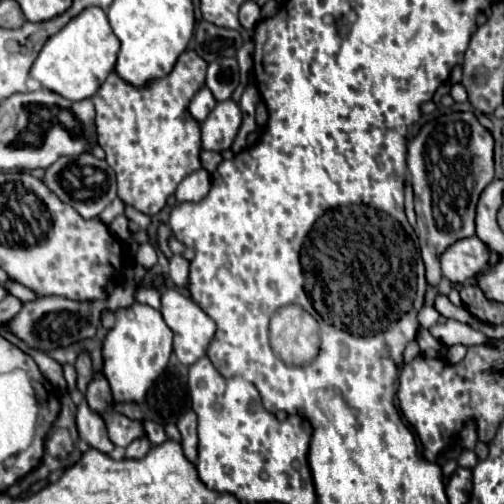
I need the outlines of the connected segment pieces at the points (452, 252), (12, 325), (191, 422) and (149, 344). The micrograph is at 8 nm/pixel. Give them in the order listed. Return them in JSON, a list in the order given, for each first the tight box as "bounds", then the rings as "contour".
[{"bounds":[441,237,489,281],"contour":[[[469,237],[453,243],[441,255],[441,269],[449,281],[473,279],[479,267],[485,267],[489,261],[489,249],[479,237]]]},{"bounds":[9,297,107,353],"contour":[[[39,297],[35,301],[23,303],[17,317],[9,319],[9,331],[21,339],[27,347],[37,349],[41,353],[49,353],[57,347],[67,347],[73,343],[79,343],[83,339],[91,339],[97,333],[97,327],[101,323],[101,311],[107,307],[105,301],[69,301],[63,297]]]},{"bounds":[177,411,197,463],"contour":[[[187,411],[177,421],[177,427],[183,437],[183,441],[181,441],[183,453],[191,463],[195,463],[195,459],[197,459],[197,415],[195,415],[195,411]]]},{"bounds":[103,303,173,401],"contour":[[[145,303],[115,311],[115,327],[107,333],[103,343],[103,375],[111,385],[113,399],[141,401],[151,383],[163,373],[173,353],[173,331],[167,327],[159,309]]]}]

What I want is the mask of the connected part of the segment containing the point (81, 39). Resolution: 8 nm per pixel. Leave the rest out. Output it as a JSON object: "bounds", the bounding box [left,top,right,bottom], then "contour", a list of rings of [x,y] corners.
{"bounds":[31,7,119,101],"contour":[[[89,7],[75,19],[71,19],[57,35],[53,35],[41,49],[39,57],[31,67],[31,77],[37,79],[45,89],[69,99],[81,101],[91,99],[97,89],[105,83],[107,75],[115,67],[119,53],[119,39],[115,39],[107,15],[99,7]]]}

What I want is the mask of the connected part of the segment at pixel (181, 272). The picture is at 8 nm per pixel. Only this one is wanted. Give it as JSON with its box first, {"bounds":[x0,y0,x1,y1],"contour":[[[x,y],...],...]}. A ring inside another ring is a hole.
{"bounds":[169,255,189,289],"contour":[[[173,255],[169,261],[169,277],[177,287],[189,289],[189,261],[183,255]]]}

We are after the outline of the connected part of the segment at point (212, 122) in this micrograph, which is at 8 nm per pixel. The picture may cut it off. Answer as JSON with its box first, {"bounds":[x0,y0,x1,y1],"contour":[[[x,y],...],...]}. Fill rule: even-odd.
{"bounds":[201,99,241,151],"contour":[[[233,99],[217,103],[209,117],[201,123],[203,149],[225,151],[231,147],[241,127],[241,109]]]}

